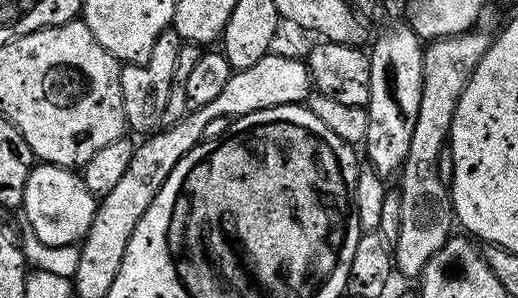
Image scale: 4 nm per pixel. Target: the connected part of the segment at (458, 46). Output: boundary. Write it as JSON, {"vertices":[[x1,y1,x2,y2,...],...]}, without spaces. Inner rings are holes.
{"vertices":[[480,31,444,36,441,40,431,41,424,48,422,102,418,106,418,122,414,122,414,134,410,137,410,146,398,173,402,222,398,230,398,242,394,245,394,268,399,275,401,272,404,276,419,277,426,262,430,262,430,258,442,250,454,232,452,194,446,181,438,178,438,158,446,151,458,98,462,98,462,90,468,85,478,62,482,62,493,41,491,35]]}

